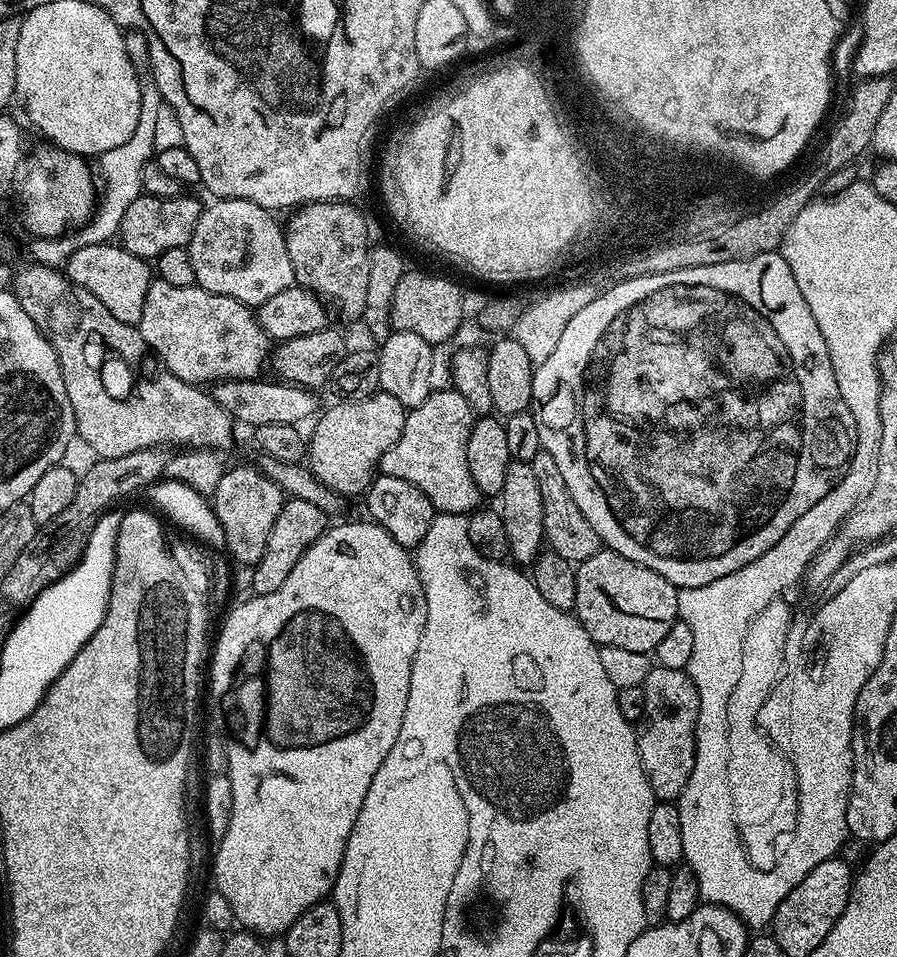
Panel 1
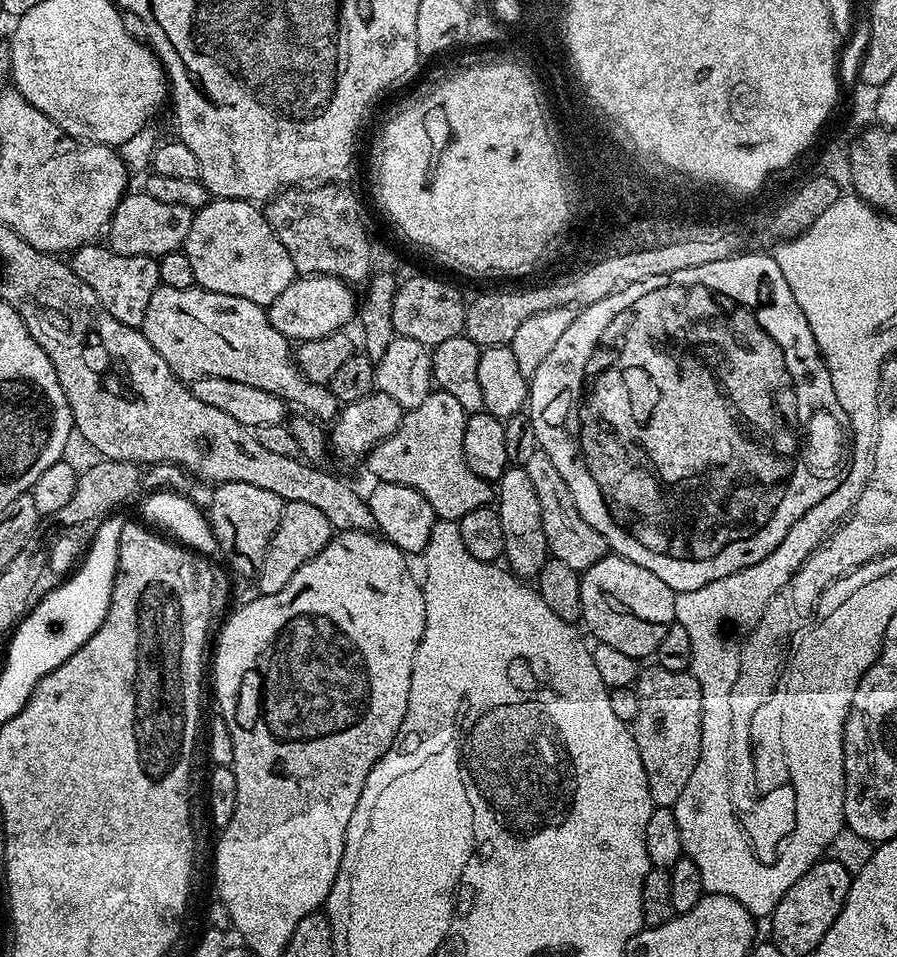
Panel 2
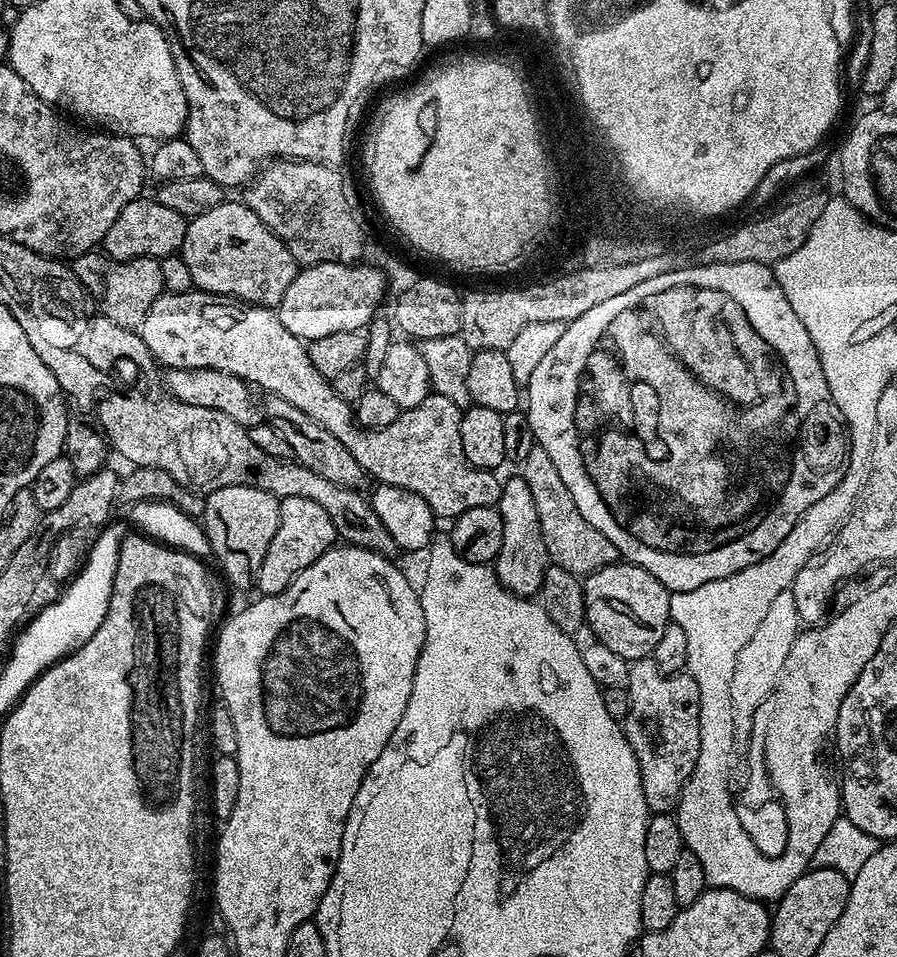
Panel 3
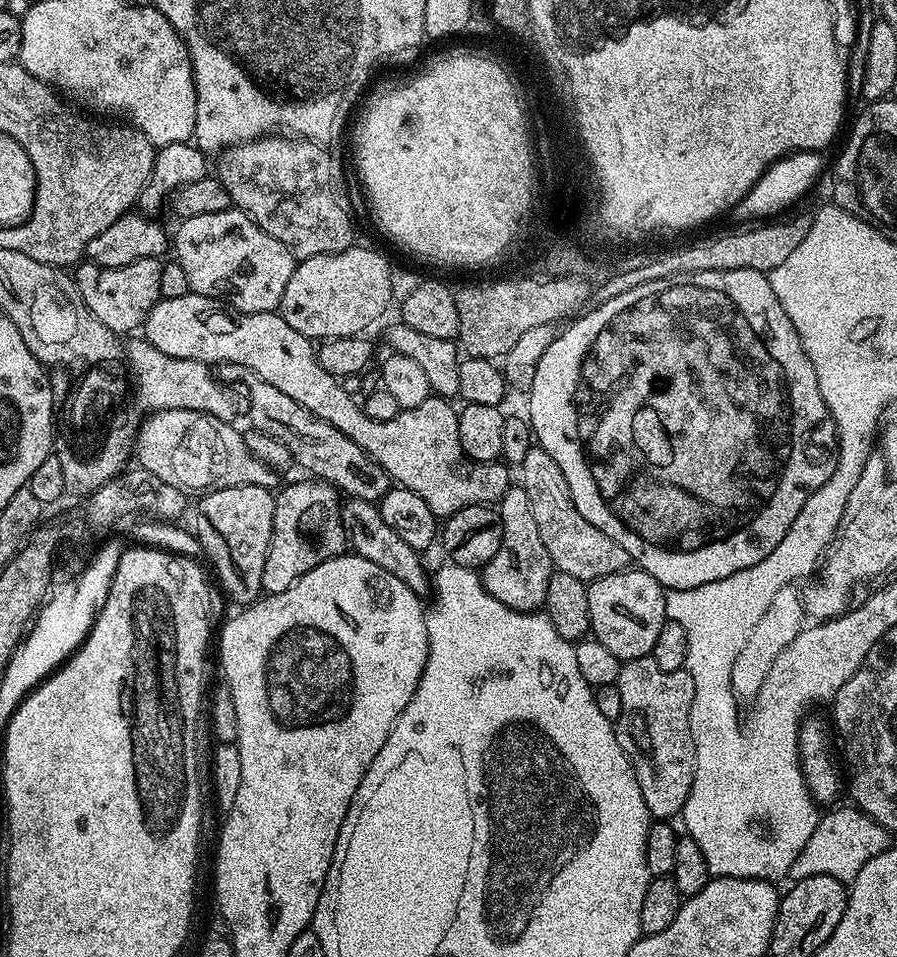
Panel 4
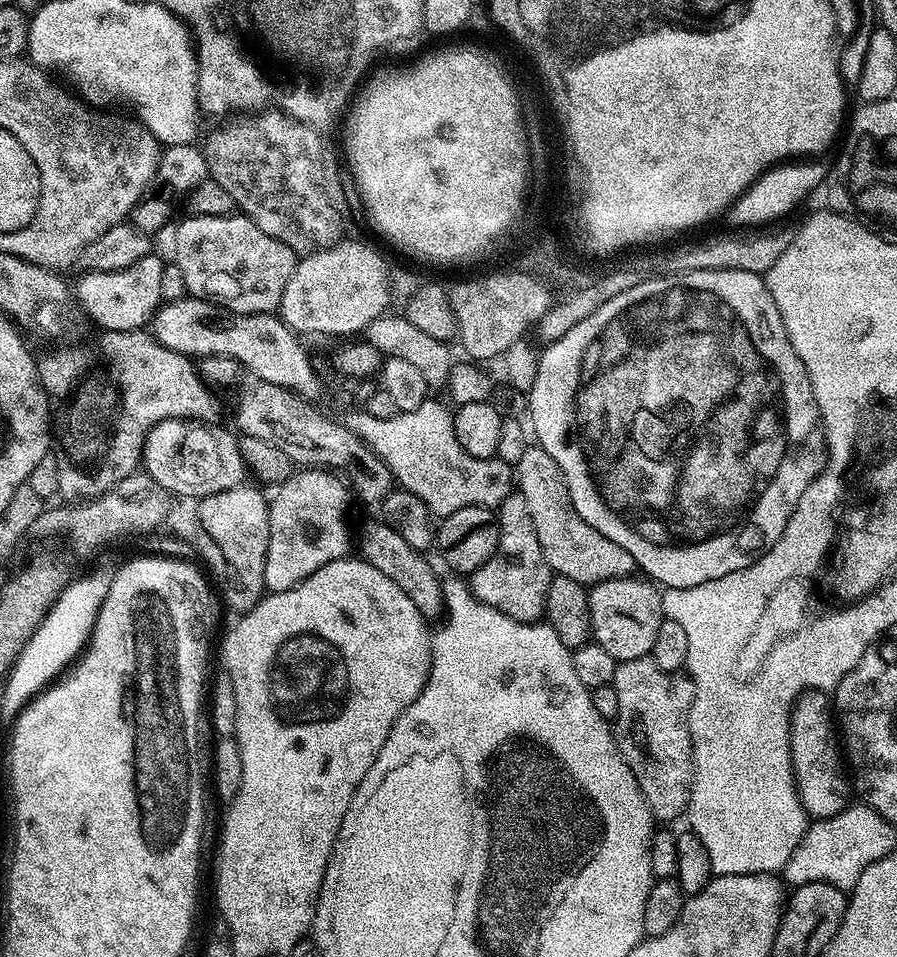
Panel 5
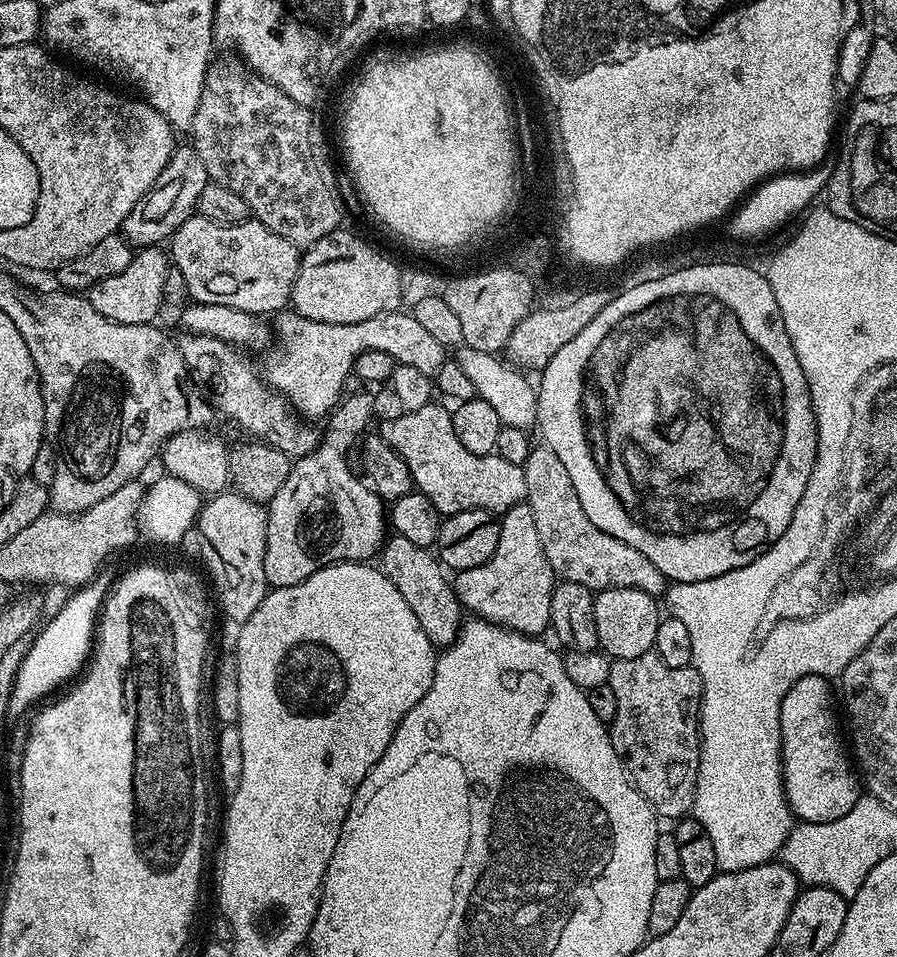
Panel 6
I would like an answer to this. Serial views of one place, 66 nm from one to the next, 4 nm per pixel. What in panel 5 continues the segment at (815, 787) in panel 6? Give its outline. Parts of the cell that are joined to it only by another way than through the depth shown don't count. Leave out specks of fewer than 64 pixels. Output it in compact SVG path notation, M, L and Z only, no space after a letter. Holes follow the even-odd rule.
M824 690L801 692L792 706L792 715L788 717L792 772L796 775L796 793L800 796L800 804L809 817L816 820L838 815L849 806L850 798L854 796L849 773L848 776L844 773L846 764L842 759L841 745L840 748L836 745L836 736L838 740L829 693Z

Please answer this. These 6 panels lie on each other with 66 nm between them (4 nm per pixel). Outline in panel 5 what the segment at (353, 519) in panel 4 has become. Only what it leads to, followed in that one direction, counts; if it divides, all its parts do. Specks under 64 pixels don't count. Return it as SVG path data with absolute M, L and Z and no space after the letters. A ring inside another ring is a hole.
M383 522L366 525L364 537L360 540L359 555L378 570L382 570L382 574L386 574L386 578L398 582L398 587L401 590L406 590L410 602L414 602L414 606L418 606L418 610L424 615L425 620L436 622L445 615L444 584L442 580L436 577L431 562L427 560L429 557L423 552L414 550L414 546L407 544L398 535L398 530L394 530Z

